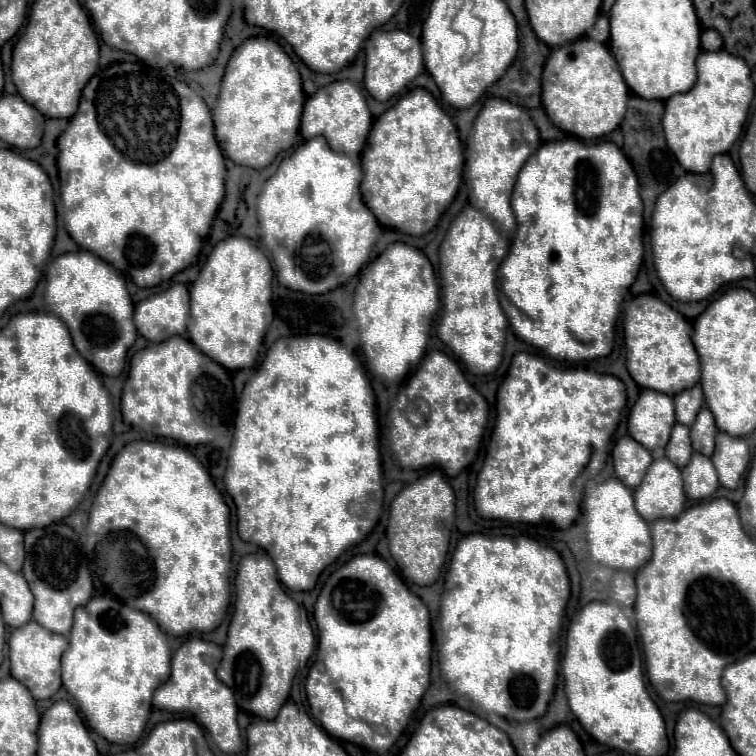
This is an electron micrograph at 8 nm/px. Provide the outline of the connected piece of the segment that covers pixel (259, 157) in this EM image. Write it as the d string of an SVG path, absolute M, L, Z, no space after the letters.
M268 37L246 39L226 63L218 103L212 111L216 139L224 155L244 167L268 167L280 151L294 145L302 105L302 79L284 49Z

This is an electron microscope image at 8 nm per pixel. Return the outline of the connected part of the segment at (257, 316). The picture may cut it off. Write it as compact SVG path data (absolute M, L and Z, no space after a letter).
M226 237L214 245L198 279L190 285L190 341L210 359L234 371L256 363L264 333L272 323L272 267L246 237Z

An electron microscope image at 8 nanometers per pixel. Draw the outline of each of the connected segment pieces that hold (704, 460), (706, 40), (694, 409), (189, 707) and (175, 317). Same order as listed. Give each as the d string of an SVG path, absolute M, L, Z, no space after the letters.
M698 452L692 454L690 463L682 469L682 479L684 491L690 499L704 499L718 489L718 475L710 457L698 455Z
M704 29L702 31L702 49L704 51L718 51L722 49L722 37L716 29Z
M700 385L686 389L674 397L674 407L676 407L676 421L682 425L692 425L698 411L704 405L704 395Z
M190 636L172 657L172 673L154 691L154 707L178 713L190 713L202 729L212 737L224 753L238 753L242 749L240 729L236 723L236 703L232 691L216 679L216 669L222 659L222 649L197 636Z
M174 283L168 291L144 299L136 305L134 325L148 341L166 341L172 335L186 333L188 287Z

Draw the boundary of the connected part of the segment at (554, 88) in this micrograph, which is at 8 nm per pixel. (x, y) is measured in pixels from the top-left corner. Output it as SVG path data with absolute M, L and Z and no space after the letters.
M578 39L556 49L542 71L542 105L550 121L582 139L596 139L620 127L628 87L610 51L592 39Z

